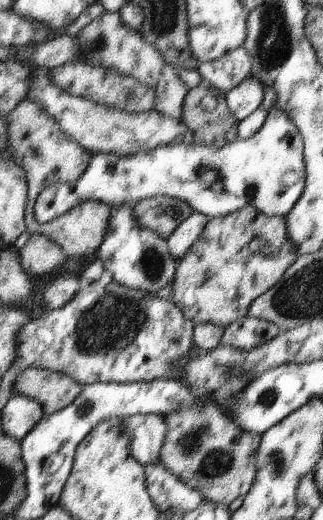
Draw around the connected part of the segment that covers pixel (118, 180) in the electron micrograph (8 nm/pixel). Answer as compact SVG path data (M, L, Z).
M276 106L269 108L264 125L247 140L237 139L221 148L195 143L193 145L168 144L134 155L119 156L115 153L92 154L90 166L77 184L51 185L39 195L35 216L40 223L48 223L74 206L85 201L103 201L111 208L125 203L138 203L151 197L168 196L184 200L193 211L210 218L222 217L245 207L253 207L267 216L287 216L297 206L305 191L305 142L302 133L286 112Z

